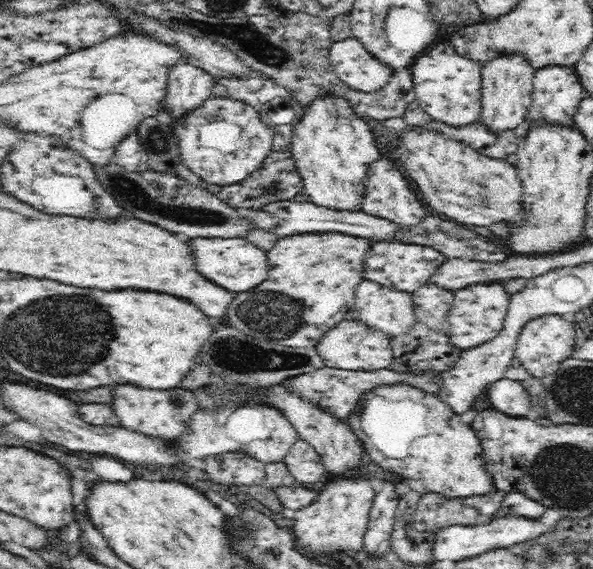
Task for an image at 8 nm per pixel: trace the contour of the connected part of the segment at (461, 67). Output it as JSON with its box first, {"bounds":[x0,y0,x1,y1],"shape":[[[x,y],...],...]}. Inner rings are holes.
{"bounds":[413,43,483,127],"shape":[[[449,43],[437,45],[425,57],[413,65],[413,79],[419,105],[433,117],[451,127],[475,125],[482,116],[481,109],[481,71],[483,65],[457,57]]]}

